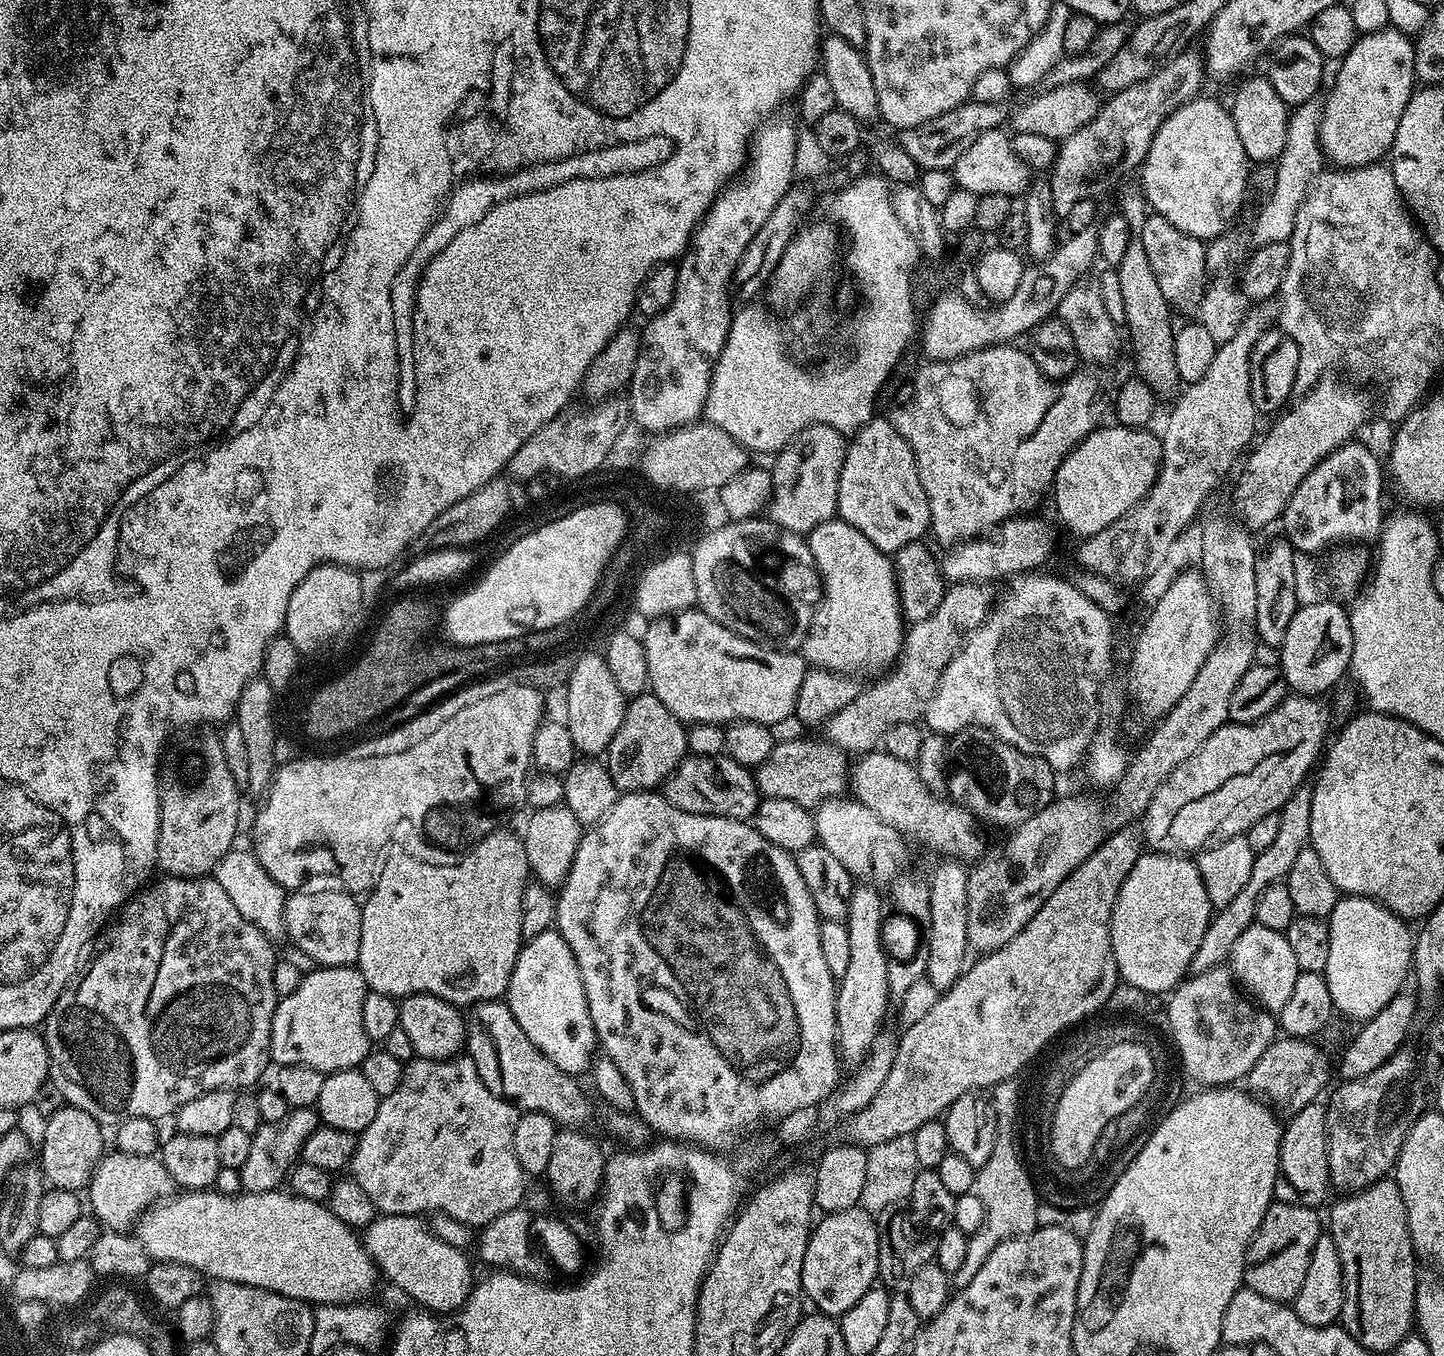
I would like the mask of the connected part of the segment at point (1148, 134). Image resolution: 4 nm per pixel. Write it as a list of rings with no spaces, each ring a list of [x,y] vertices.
[[[1189,50],[1178,54],[1166,66],[1159,68],[1150,78],[1142,82],[1134,82],[1134,86],[1126,86],[1126,90],[1113,92],[1101,103],[1098,114],[1082,130],[1070,134],[1070,138],[1059,141],[1056,150],[1056,161],[1050,169],[1052,181],[1052,193],[1054,194],[1054,206],[1057,217],[1067,218],[1070,214],[1070,206],[1074,202],[1091,200],[1097,194],[1100,183],[1107,178],[1111,172],[1128,172],[1131,168],[1139,169],[1144,163],[1150,150],[1150,142],[1154,142],[1154,134],[1174,114],[1174,110],[1181,108],[1188,100],[1197,95],[1200,83],[1205,83],[1206,73],[1204,70],[1204,58],[1199,51]]]

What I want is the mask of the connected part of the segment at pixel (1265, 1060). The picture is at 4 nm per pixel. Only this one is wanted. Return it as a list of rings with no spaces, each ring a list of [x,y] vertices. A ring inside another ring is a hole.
[[[1297,1036],[1277,1038],[1254,1062],[1254,1070],[1246,1078],[1247,1091],[1267,1102],[1277,1113],[1291,1114],[1302,1106],[1317,1103],[1320,1091],[1328,1084],[1328,1075],[1334,1072],[1334,1064],[1311,1039],[1300,1040]]]

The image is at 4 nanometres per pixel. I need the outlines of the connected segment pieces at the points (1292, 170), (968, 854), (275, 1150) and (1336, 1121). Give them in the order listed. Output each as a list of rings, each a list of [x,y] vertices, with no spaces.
[[[1319,99],[1302,102],[1289,111],[1286,146],[1280,159],[1274,164],[1276,177],[1272,180],[1272,193],[1252,224],[1253,245],[1291,241],[1298,210],[1312,186],[1312,181],[1320,175],[1326,164],[1324,151],[1320,148],[1320,123],[1323,113],[1324,105]]]
[[[883,750],[863,753],[857,760],[860,761],[857,764],[855,761],[850,768],[851,795],[874,810],[882,822],[894,826],[894,830],[913,841],[916,839],[936,852],[944,852],[940,854],[948,858],[976,862],[985,855],[984,836],[980,833],[977,817],[951,798],[930,794],[918,778],[915,763],[894,758]]]
[[[294,1108],[282,1122],[261,1124],[257,1132],[252,1133],[250,1155],[240,1167],[240,1187],[245,1192],[274,1192],[287,1181],[291,1171],[300,1160],[302,1146],[306,1138],[321,1127],[320,1113],[315,1108]]]
[[[1408,1051],[1395,1052],[1366,1078],[1343,1081],[1332,1101],[1327,1101],[1330,1184],[1340,1194],[1361,1192],[1385,1179],[1396,1167],[1406,1134],[1426,1111],[1424,1088],[1416,1077],[1416,1056]]]

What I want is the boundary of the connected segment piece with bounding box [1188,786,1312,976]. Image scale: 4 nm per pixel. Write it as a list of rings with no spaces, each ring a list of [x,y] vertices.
[[[1302,786],[1297,792],[1293,792],[1292,797],[1280,807],[1277,838],[1267,850],[1257,852],[1254,870],[1250,870],[1250,879],[1246,882],[1246,886],[1242,886],[1238,898],[1234,898],[1234,902],[1230,902],[1226,906],[1215,909],[1206,934],[1202,934],[1202,943],[1198,946],[1198,954],[1194,954],[1188,967],[1191,975],[1197,976],[1212,968],[1221,967],[1231,957],[1234,942],[1238,942],[1238,937],[1249,926],[1256,923],[1256,903],[1262,892],[1266,890],[1266,886],[1274,886],[1287,878],[1290,874],[1290,866],[1294,866],[1298,854],[1302,854],[1302,850],[1309,847],[1311,805],[1312,789]]]

